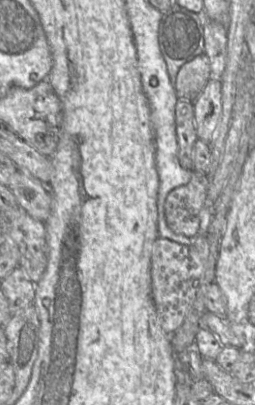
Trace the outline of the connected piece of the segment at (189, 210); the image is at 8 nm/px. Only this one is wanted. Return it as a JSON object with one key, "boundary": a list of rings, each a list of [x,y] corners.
{"boundary":[[[193,171],[190,182],[170,191],[165,202],[165,219],[174,233],[186,237],[198,235],[200,211],[207,203],[209,183],[206,174]]]}

